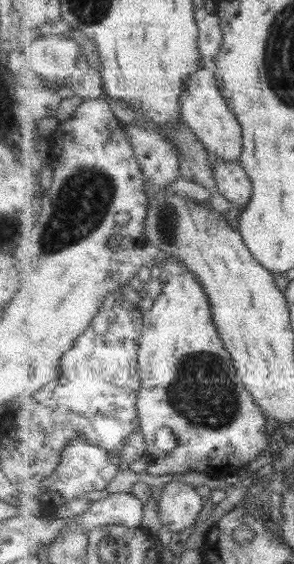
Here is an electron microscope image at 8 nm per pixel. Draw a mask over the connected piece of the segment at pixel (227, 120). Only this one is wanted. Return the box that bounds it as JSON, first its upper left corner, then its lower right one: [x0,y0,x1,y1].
[180,66,244,160]

